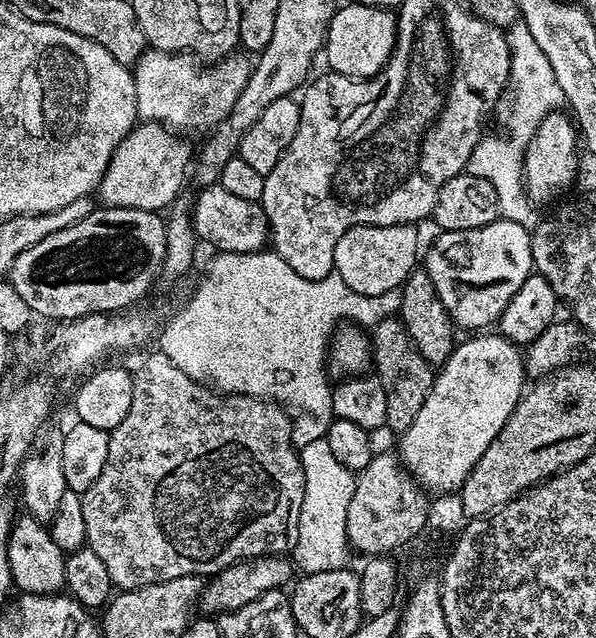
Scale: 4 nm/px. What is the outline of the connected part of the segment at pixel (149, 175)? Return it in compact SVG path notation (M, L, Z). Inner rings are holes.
M153 120L137 123L128 136L122 138L118 150L114 150L110 158L110 166L106 166L106 174L98 189L99 203L110 208L137 208L151 212L171 207L194 154L183 140L170 128L155 124Z

